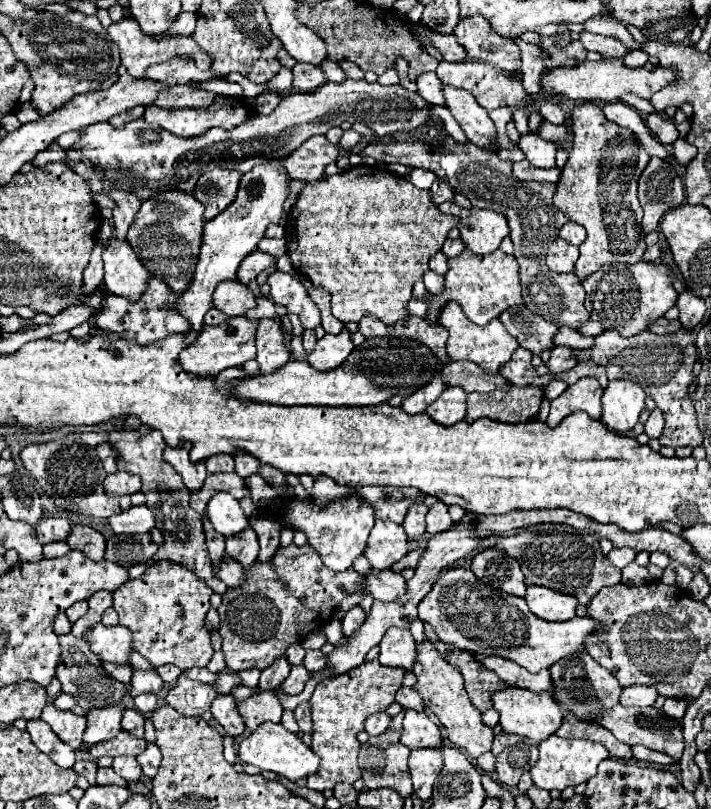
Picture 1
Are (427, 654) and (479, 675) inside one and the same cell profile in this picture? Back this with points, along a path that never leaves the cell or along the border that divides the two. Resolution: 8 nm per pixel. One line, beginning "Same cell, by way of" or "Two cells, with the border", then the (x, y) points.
Two cells, with the border (439, 647), (438, 651), (447, 659), (447, 662), (456, 666), (461, 671), (465, 690), (469, 695), (470, 701), (482, 713)

